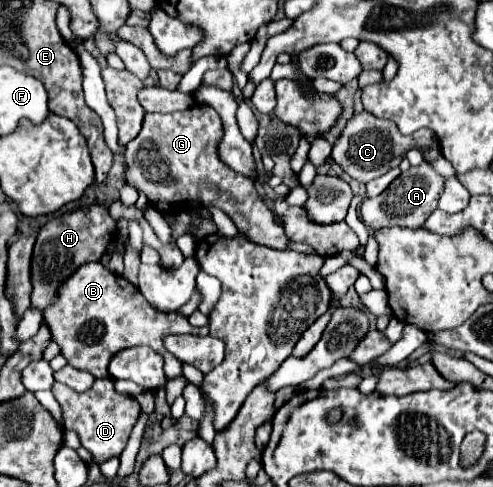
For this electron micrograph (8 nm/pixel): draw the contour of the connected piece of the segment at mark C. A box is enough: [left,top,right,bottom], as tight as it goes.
[331,112,435,184]

